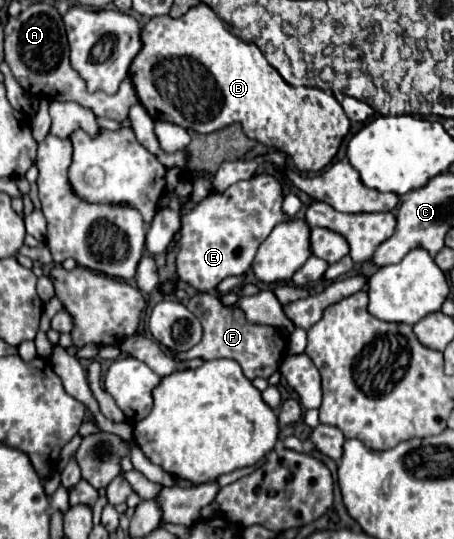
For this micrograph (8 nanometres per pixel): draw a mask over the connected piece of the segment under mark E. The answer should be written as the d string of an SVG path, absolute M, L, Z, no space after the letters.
M267 174L255 176L251 180L241 180L233 186L229 186L225 190L225 194L211 192L199 204L193 204L189 200L185 204L185 208L181 210L181 246L175 256L175 272L177 272L179 280L187 282L189 286L193 286L199 292L213 292L217 288L217 284L221 280L225 280L227 276L245 274L251 268L251 262L253 262L253 256L255 256L259 244L269 236L273 226L283 220L289 220L281 212L281 202L283 202L281 182L275 176L267 176Z

